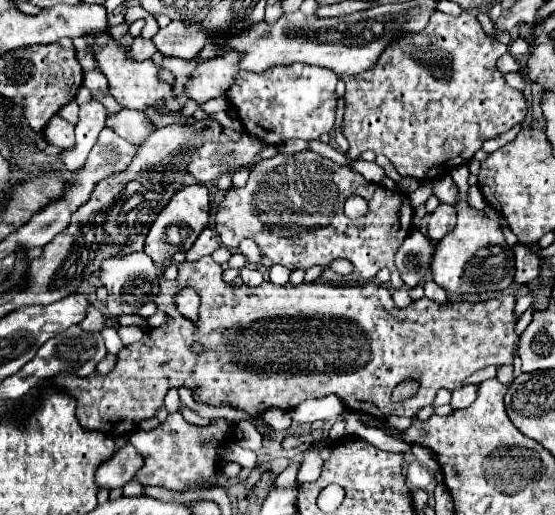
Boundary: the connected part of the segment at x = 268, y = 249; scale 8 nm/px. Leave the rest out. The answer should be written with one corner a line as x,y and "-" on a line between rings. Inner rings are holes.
311,150
277,154
255,164
247,184
243,188
227,190
219,204
215,228
221,242
227,248
237,248
241,240
251,238
273,264
283,264
289,270
323,266
325,270
319,280
329,284
337,284
337,274
327,268
335,258
347,258
355,264
355,270
347,276
355,284
369,282
381,268
389,268
391,286
401,288
403,280
393,264
393,256
411,232
413,206
409,196
367,182
361,174
341,166
333,168
331,164
331,160
325,160
-
331,170
335,172
339,194
331,194
-
351,194
359,194
369,202
369,212
361,220
349,220
343,214
343,204

